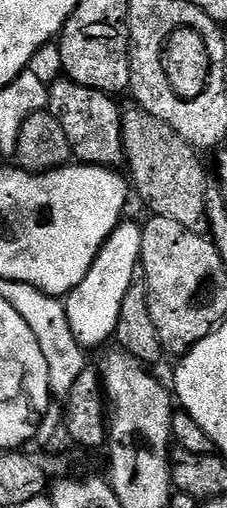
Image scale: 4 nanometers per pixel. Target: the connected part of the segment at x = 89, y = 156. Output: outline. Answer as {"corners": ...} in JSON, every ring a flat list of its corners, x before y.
{"corners":[[59,79,49,86,48,111,64,127,68,135,70,152,83,165,104,165,118,167,123,164,122,115,123,110,111,94,84,87,69,79]]}

